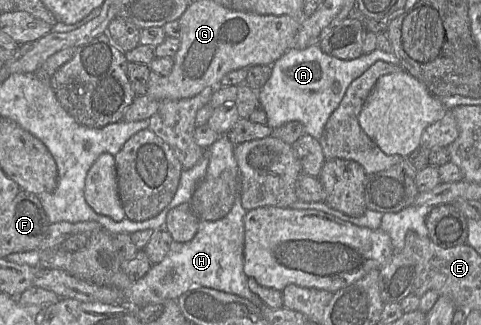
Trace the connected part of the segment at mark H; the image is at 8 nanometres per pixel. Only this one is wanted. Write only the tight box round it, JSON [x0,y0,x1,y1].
[122,196,263,307]

